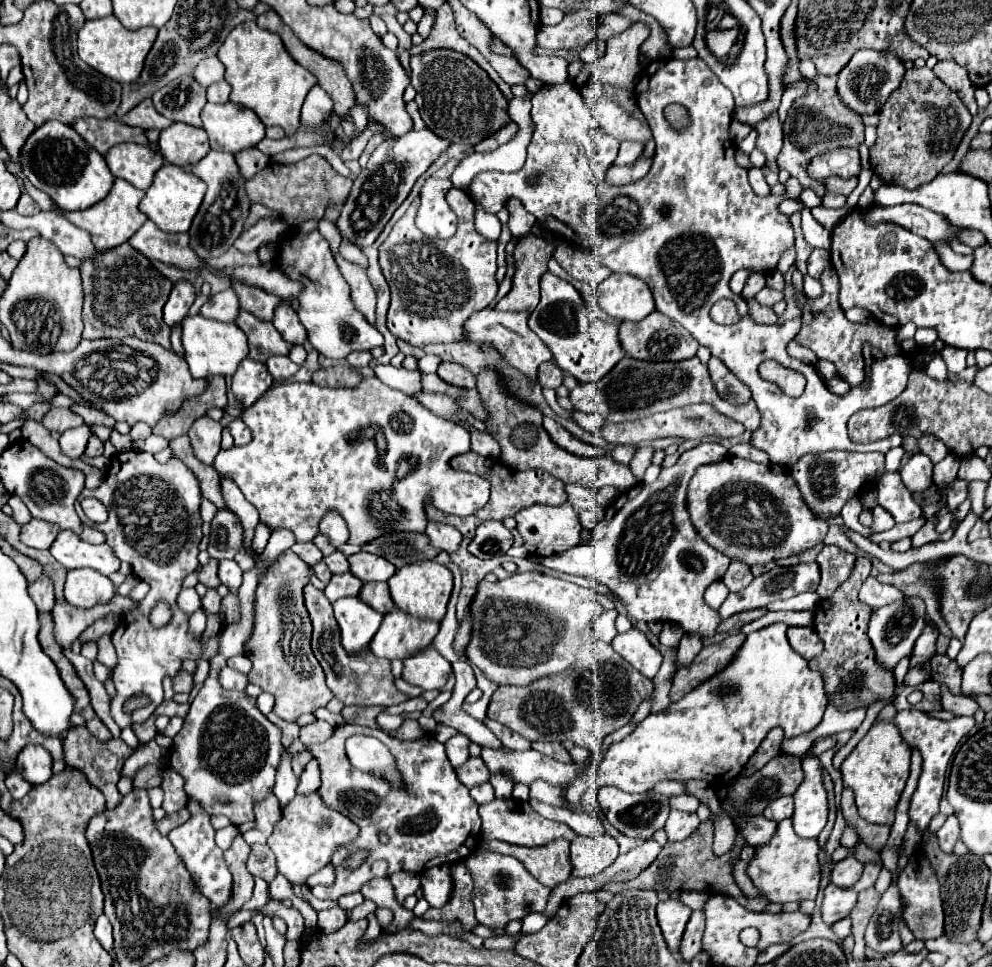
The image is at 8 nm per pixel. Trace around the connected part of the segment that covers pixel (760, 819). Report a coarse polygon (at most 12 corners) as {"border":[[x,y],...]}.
{"border":[[741,817],[739,833],[753,847],[767,843],[777,833],[777,823]]}

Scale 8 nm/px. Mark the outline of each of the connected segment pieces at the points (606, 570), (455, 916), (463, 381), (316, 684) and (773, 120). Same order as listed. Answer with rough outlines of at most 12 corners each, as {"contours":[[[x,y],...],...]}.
{"contours":[[[701,443],[597,523],[595,577],[635,621],[713,637],[729,557],[687,513]],[[463,863],[451,867],[453,891],[445,907],[423,919],[461,923],[465,933],[479,925],[473,913],[473,881]],[[441,363],[437,375],[455,387],[473,389],[475,377],[457,363]],[[287,549],[259,579],[249,683],[285,721],[345,706],[325,685]],[[777,113],[759,123],[757,149],[775,161],[783,143]]]}

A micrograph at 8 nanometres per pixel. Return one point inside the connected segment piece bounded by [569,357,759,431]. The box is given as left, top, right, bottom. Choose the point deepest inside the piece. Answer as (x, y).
(634, 389)

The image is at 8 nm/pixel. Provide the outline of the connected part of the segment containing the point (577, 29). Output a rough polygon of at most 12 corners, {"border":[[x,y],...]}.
{"border":[[593,11],[543,25],[537,45],[549,51],[583,45],[595,37]]}

